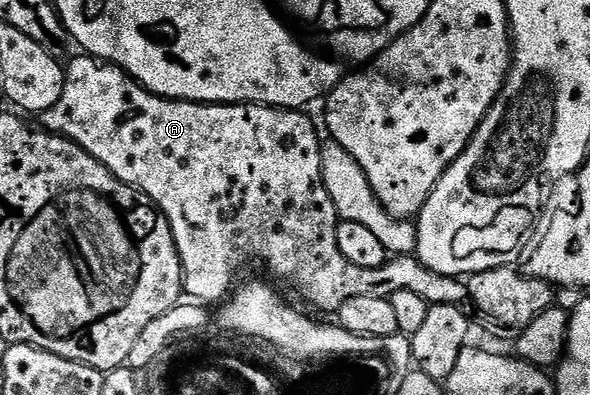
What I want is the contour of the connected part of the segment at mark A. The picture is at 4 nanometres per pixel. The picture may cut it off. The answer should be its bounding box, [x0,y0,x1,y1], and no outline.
[43,54,553,334]

